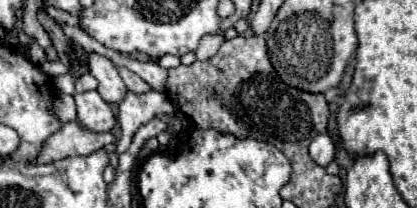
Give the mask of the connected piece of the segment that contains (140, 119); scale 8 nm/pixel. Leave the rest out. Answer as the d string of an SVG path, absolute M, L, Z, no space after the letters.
M155 90L147 94L127 92L123 104L119 106L119 124L121 124L123 136L116 144L117 152L109 153L110 165L118 166L118 154L123 154L129 148L133 134L137 132L139 126L147 124L155 116L177 114L177 112L179 112L177 106L173 106L173 102L165 92L155 92Z

